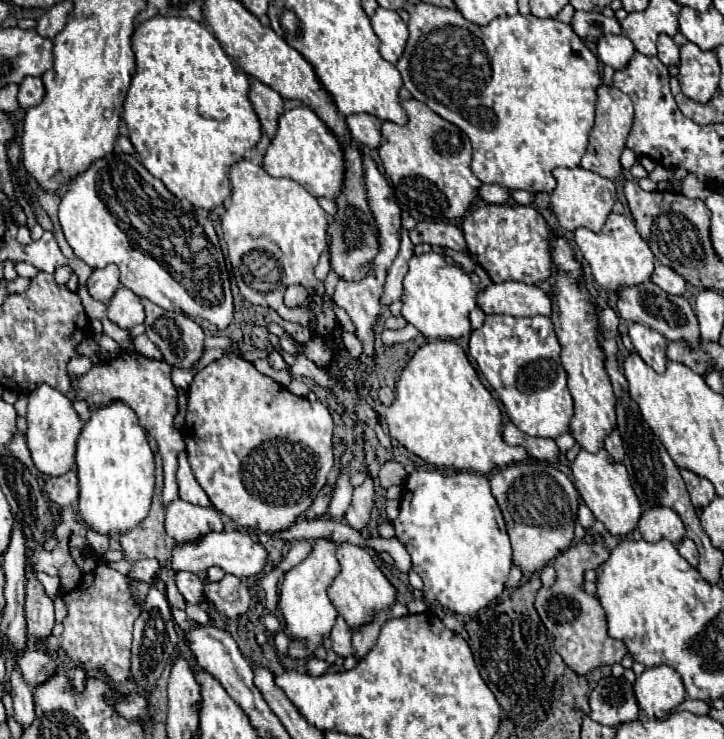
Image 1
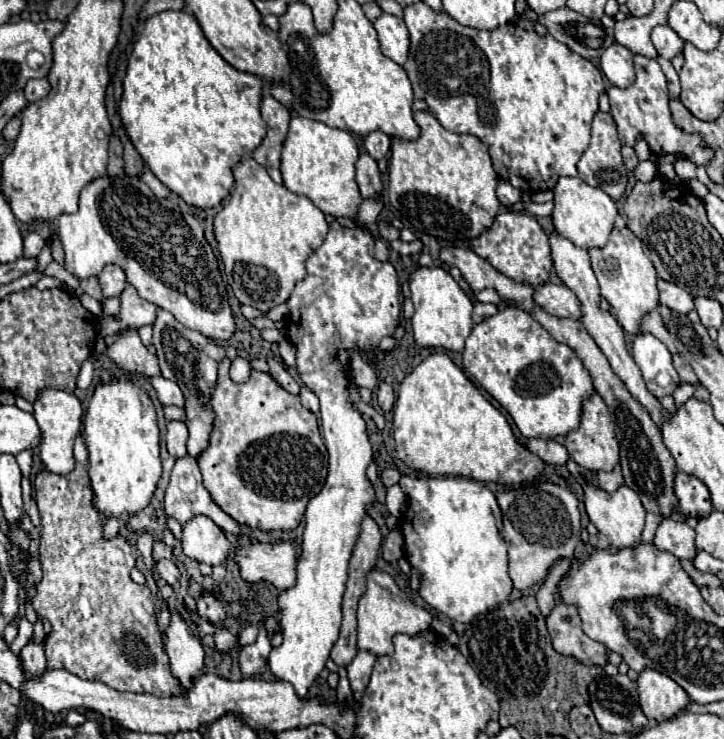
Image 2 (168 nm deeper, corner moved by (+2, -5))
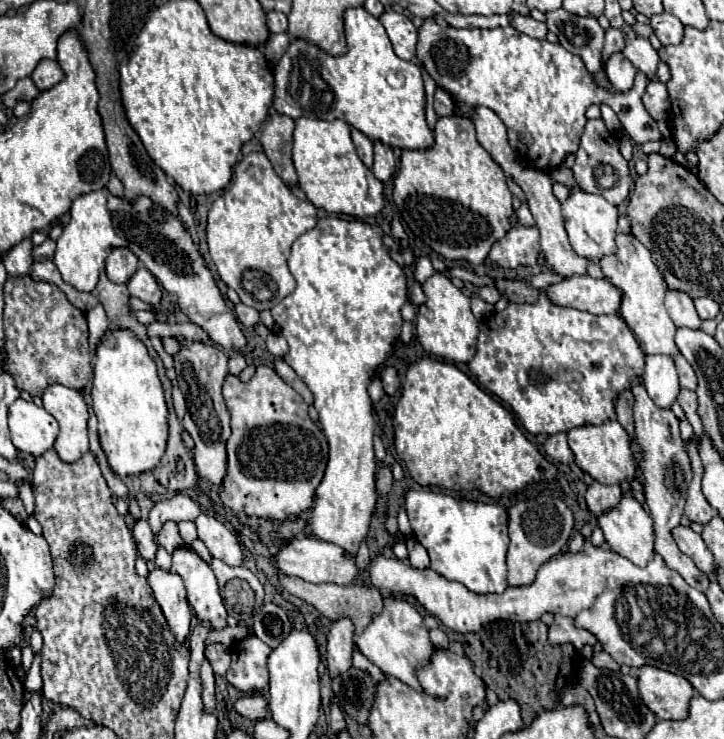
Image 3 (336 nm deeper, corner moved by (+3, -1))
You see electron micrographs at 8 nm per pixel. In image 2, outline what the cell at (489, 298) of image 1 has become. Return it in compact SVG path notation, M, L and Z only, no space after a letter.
M545 283L535 289L535 301L555 317L571 317L581 319L581 303L577 295L565 287L555 283Z

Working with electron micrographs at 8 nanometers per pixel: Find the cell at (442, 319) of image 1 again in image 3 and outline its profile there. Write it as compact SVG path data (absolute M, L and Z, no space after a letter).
M434 273L422 285L426 301L418 307L416 315L416 337L426 353L450 359L454 363L468 363L476 351L478 321L470 311L470 297L452 285L444 273Z

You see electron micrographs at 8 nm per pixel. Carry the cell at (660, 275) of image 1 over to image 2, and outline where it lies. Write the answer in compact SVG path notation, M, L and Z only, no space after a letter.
M661 279L657 283L657 287L661 293L661 303L667 305L671 311L675 311L679 315L689 315L693 311L693 297L687 291L679 289L673 283L661 281Z

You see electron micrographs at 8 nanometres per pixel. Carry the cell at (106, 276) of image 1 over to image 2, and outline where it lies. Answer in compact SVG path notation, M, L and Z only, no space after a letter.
M105 265L105 269L99 273L99 283L101 283L103 295L117 297L127 287L125 271L121 267L117 267L117 265Z

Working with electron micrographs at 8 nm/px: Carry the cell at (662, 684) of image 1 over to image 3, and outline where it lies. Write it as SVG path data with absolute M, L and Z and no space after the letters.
M652 665L640 669L638 691L658 721L684 719L688 715L688 703L696 693L684 677Z

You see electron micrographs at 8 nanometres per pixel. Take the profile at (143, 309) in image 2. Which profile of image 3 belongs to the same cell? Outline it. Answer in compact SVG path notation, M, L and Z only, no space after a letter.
M138 267L138 271L130 277L126 287L128 287L132 297L138 297L144 303L152 305L152 309L150 309L152 313L160 311L160 297L162 297L160 285L158 285L158 281L144 267Z

